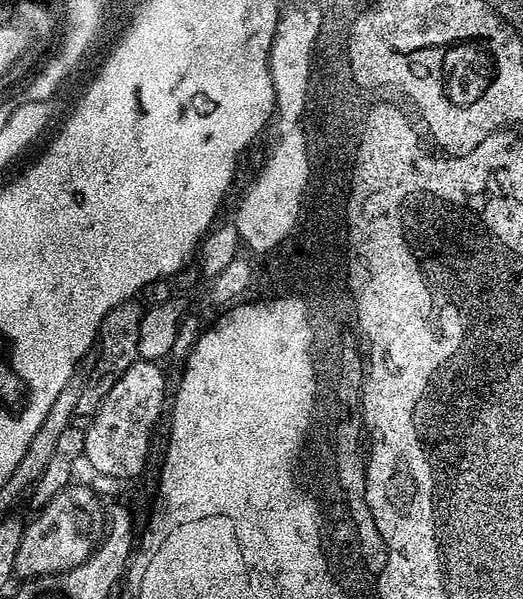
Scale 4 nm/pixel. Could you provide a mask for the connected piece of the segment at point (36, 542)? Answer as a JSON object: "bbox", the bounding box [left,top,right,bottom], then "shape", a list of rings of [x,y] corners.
{"bbox":[16,486,106,580],"shape":[[[66,486],[35,512],[36,520],[25,526],[22,545],[18,545],[16,575],[21,580],[69,571],[95,553],[106,530],[106,507],[104,511],[94,492],[92,487]]]}

